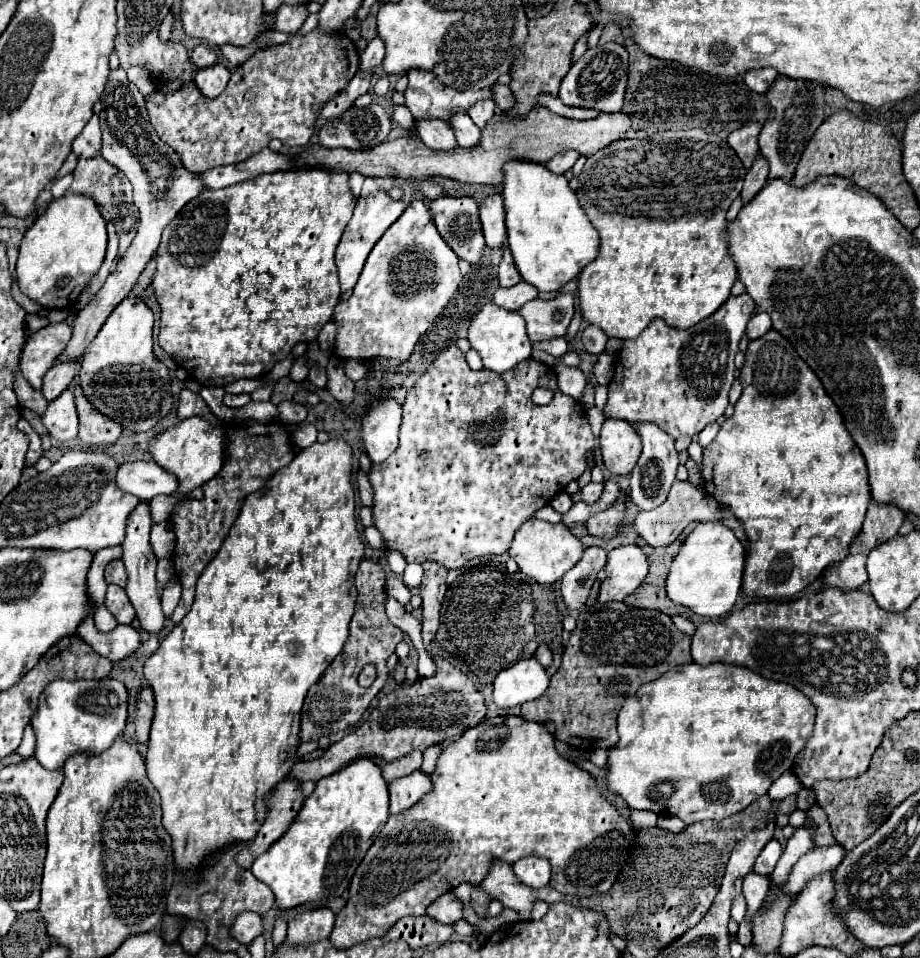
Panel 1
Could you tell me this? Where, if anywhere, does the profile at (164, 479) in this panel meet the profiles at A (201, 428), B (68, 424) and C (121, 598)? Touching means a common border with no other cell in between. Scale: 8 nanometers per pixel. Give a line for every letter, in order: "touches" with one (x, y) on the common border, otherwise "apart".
A: touches (168, 471)
B: apart
C: apart

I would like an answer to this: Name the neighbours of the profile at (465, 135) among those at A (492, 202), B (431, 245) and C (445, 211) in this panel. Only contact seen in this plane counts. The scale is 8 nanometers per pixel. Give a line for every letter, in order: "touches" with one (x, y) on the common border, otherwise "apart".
A: apart
B: apart
C: apart

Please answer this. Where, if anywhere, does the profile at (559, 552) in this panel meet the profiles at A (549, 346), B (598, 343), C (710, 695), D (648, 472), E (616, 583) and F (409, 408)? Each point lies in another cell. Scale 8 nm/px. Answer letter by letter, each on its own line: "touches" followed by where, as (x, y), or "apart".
A: apart
B: apart
C: apart
D: apart
E: apart
F: touches (516, 530)

